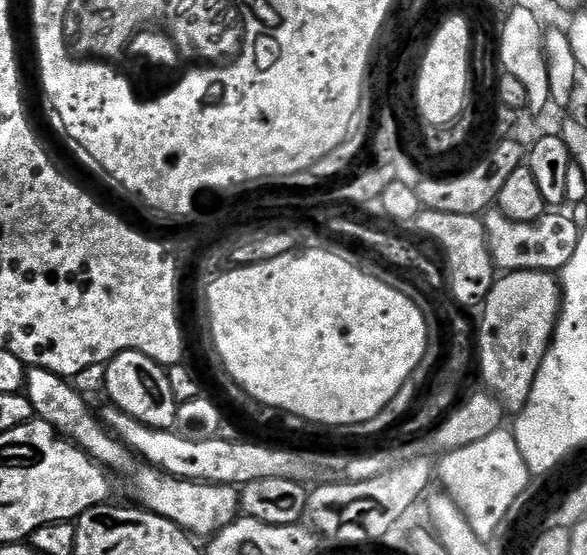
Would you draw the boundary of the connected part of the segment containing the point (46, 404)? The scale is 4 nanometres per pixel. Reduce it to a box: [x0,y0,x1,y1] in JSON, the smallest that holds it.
[26,368,241,535]

